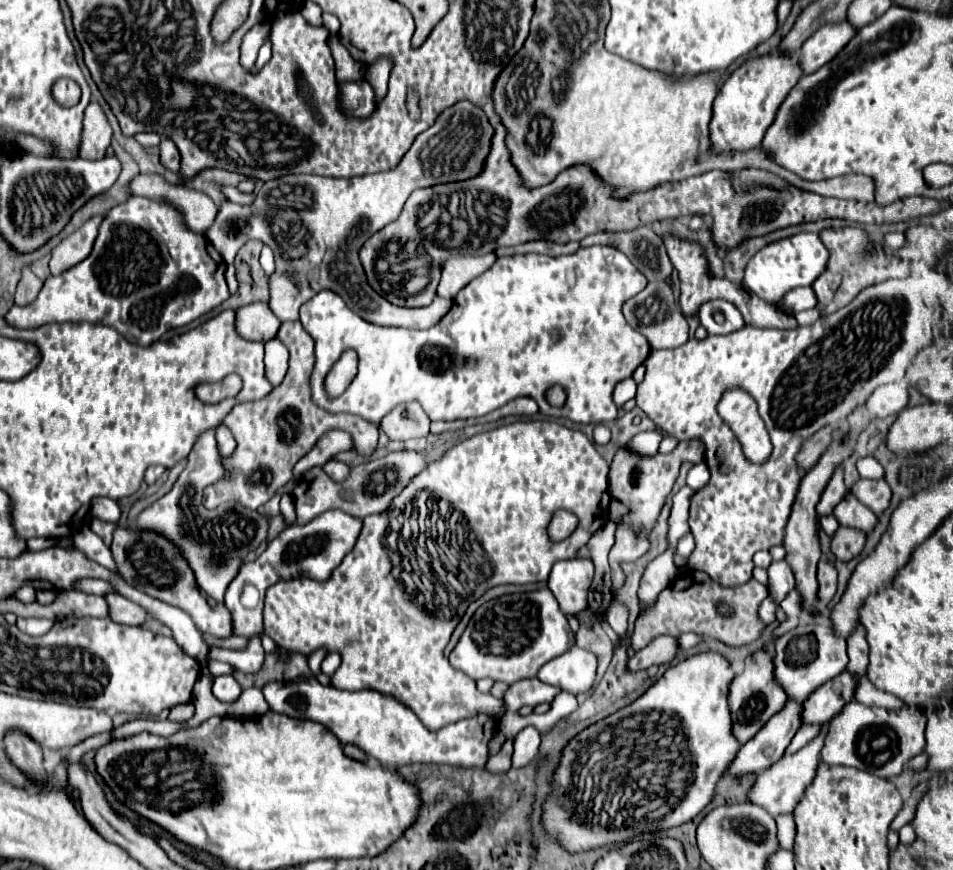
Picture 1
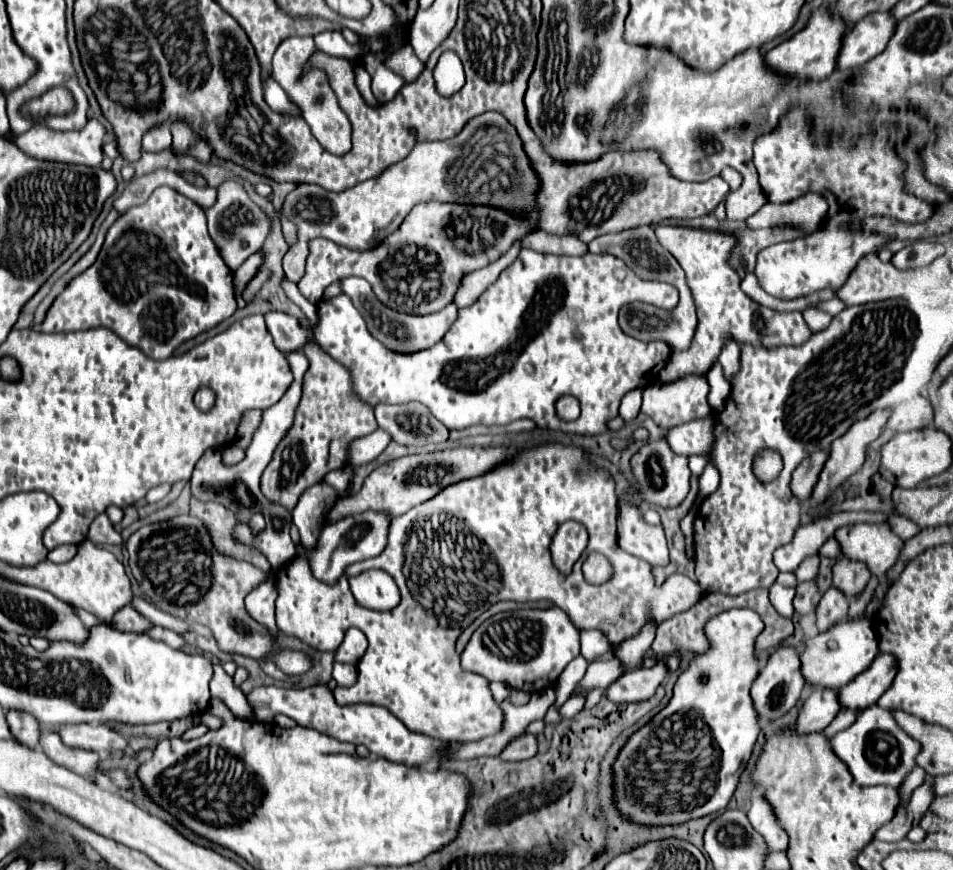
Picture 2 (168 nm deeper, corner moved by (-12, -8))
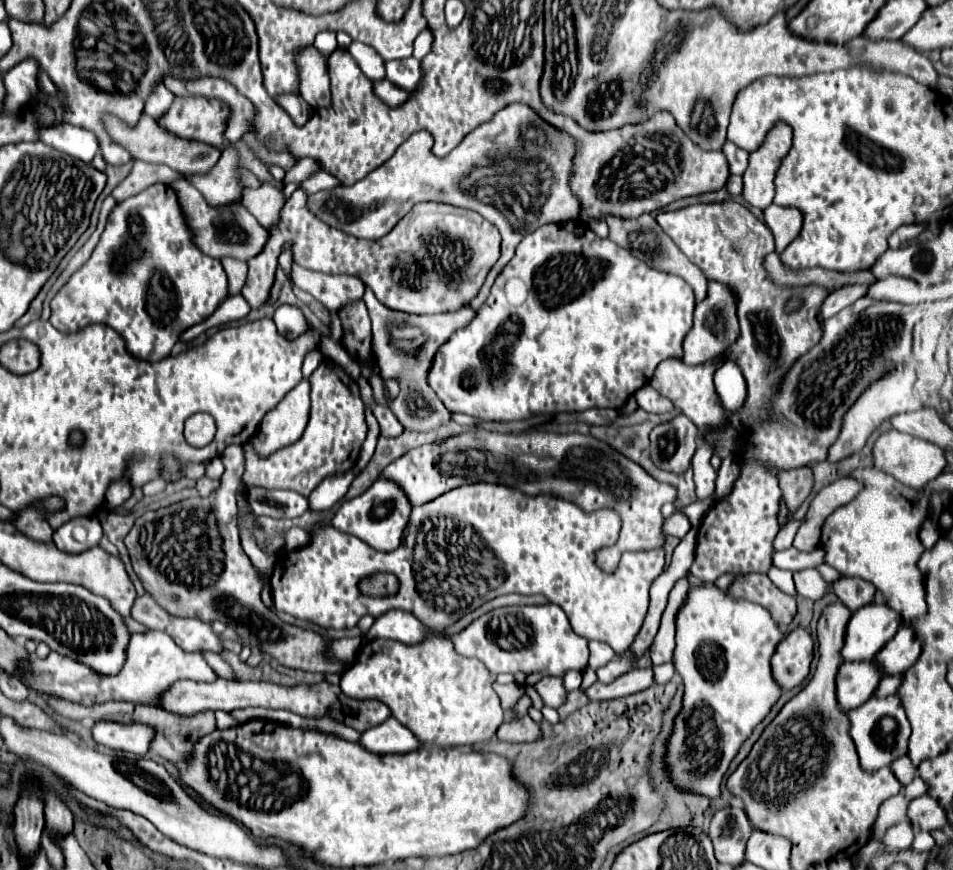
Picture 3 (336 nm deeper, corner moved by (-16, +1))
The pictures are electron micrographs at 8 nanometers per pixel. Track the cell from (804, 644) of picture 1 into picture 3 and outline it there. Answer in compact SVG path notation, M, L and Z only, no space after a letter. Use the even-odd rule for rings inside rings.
M864 605L852 613L842 649L844 661L874 659L876 653L896 635L902 617L888 605Z

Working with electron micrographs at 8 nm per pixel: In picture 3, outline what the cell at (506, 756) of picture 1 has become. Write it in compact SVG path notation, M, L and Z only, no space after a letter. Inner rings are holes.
M522 715L512 721L504 721L496 735L500 741L510 741L510 743L534 741L540 735L540 727L528 715Z

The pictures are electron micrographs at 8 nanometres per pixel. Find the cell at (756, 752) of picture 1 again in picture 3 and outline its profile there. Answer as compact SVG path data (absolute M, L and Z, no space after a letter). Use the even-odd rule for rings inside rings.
M874 659L842 663L836 677L836 695L840 707L844 711L850 711L866 703L878 689L880 679L882 679L882 671Z

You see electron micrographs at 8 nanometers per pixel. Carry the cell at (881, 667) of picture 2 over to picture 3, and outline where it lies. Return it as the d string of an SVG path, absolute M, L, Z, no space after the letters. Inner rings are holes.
M902 625L894 635L894 639L888 641L886 647L876 655L876 661L884 675L904 673L908 667L916 663L920 651L922 651L922 643L912 631L912 627Z

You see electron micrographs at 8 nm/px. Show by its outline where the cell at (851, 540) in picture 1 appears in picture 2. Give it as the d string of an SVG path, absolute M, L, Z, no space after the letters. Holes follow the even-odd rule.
M840 556L834 564L834 586L840 588L848 598L860 594L864 586L870 580L870 572L866 564L860 564L858 560L848 560L846 556Z

